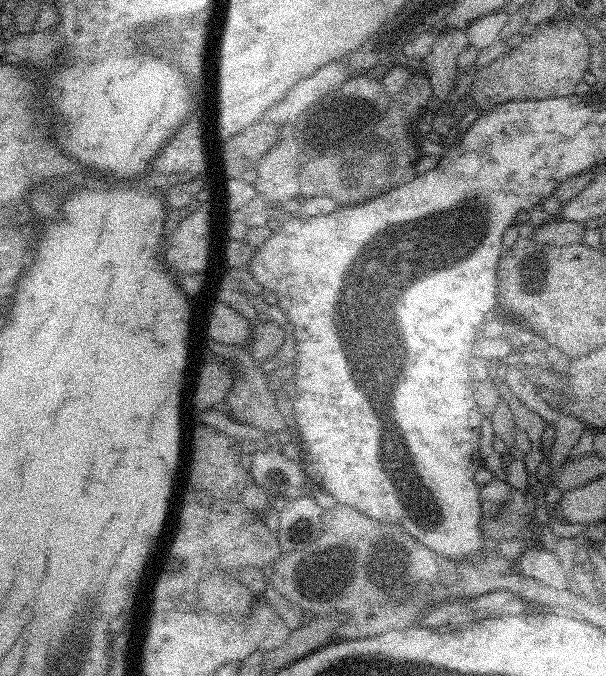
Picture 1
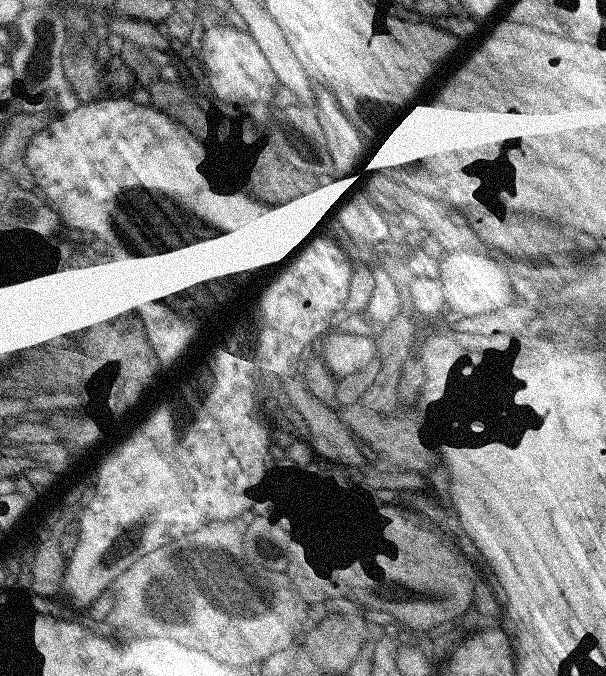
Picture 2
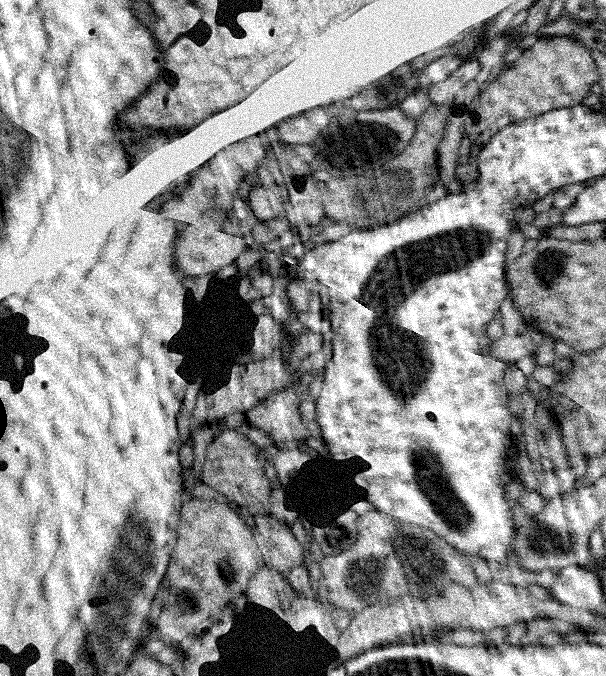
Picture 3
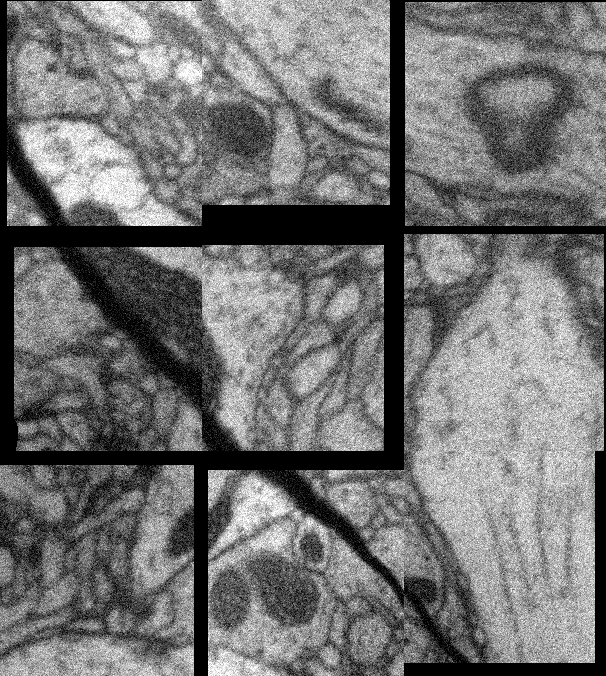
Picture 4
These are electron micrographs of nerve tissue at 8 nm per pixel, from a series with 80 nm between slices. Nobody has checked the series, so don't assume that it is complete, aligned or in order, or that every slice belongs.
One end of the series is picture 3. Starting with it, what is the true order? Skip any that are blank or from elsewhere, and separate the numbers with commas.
3, 1, 4, 2

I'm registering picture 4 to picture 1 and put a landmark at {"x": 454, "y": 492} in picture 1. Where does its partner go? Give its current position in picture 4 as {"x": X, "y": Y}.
{"x": 172, "y": 493}

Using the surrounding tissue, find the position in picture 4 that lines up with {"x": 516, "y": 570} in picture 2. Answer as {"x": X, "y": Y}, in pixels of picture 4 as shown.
{"x": 489, "y": 572}

